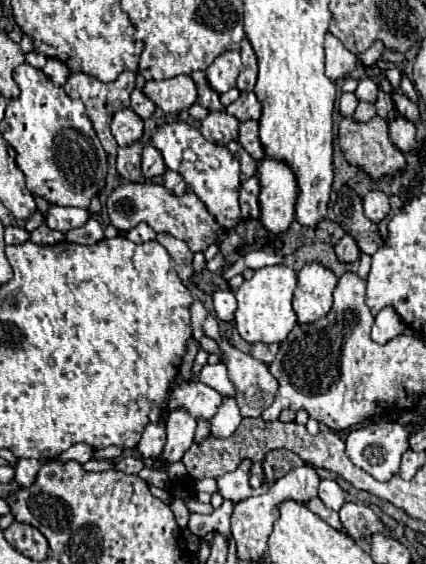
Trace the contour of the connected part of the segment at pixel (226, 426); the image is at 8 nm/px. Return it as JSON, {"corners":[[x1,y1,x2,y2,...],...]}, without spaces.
{"corners":[[224,396,222,398,222,404,220,404,218,412,216,412,216,416,210,420,212,434,214,436,220,436,220,438,230,436,238,428,240,420,242,420,242,416,240,416,240,410,236,406,236,400]]}

